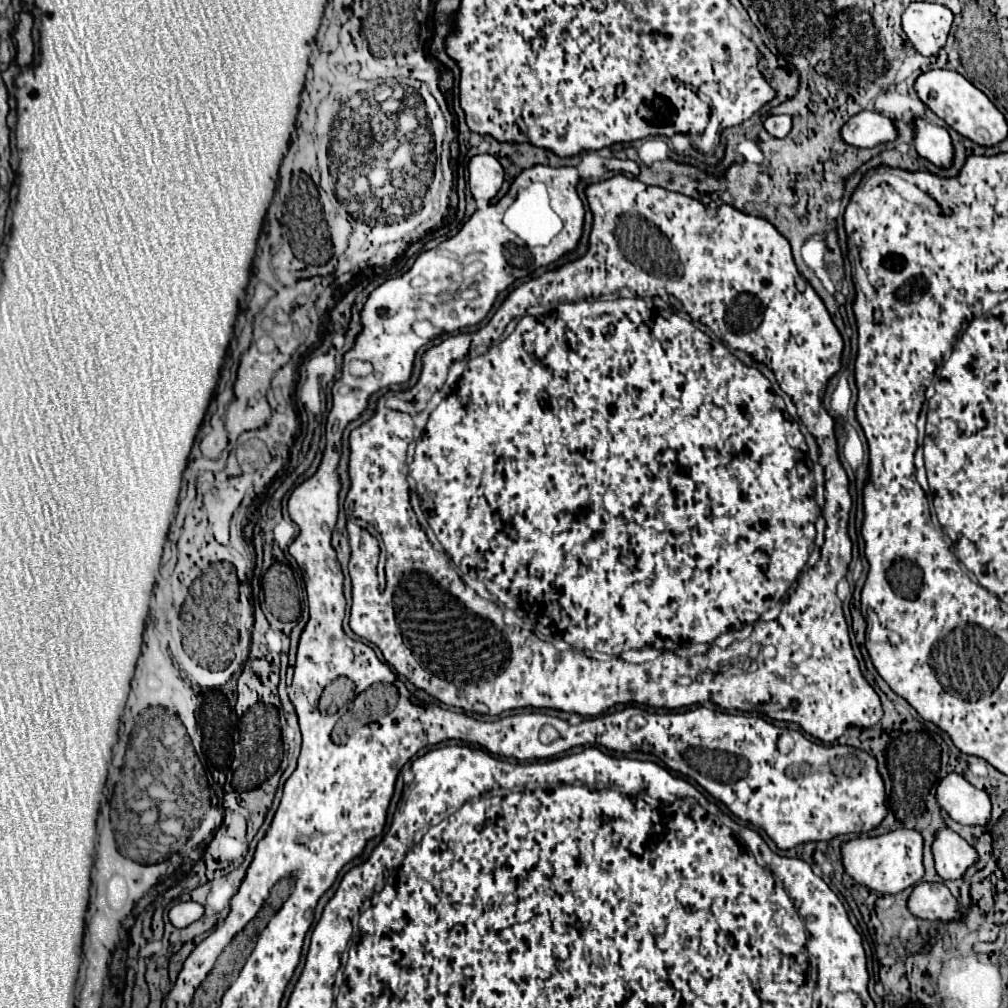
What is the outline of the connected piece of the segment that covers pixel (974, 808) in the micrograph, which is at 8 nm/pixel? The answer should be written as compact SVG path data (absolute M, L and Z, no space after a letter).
M951 773L937 787L937 801L943 811L961 825L985 827L991 823L991 799L961 775Z

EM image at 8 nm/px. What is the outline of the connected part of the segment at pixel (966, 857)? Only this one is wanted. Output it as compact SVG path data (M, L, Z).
M951 829L939 831L933 843L937 873L947 879L961 879L965 871L979 861L979 853L961 835Z

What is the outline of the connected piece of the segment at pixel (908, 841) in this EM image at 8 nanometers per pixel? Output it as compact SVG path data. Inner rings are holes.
M895 829L887 835L859 837L841 847L845 871L861 885L879 893L899 893L913 887L925 875L923 837L915 829Z

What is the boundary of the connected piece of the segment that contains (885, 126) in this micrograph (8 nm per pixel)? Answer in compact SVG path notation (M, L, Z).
M861 111L849 119L841 129L841 137L845 143L855 147L873 149L881 143L891 143L899 135L893 119L877 113L877 111Z

